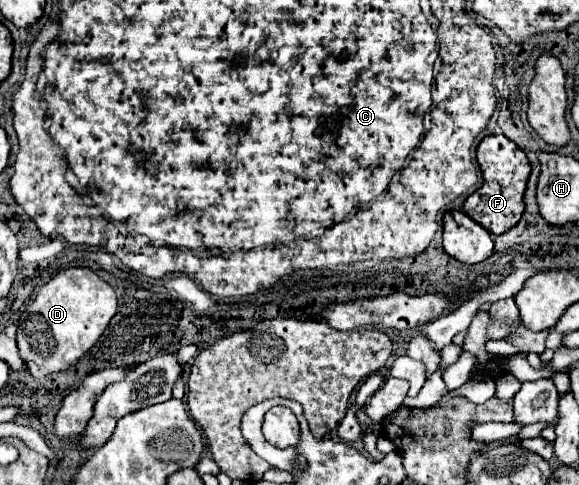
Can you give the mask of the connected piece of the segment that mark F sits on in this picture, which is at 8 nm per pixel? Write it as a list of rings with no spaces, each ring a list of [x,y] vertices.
[[[487,135],[477,147],[477,161],[483,171],[483,185],[465,199],[463,211],[471,219],[477,219],[487,231],[495,235],[505,233],[521,219],[525,209],[523,193],[531,173],[529,159],[519,149],[519,145],[507,139],[505,135]]]

